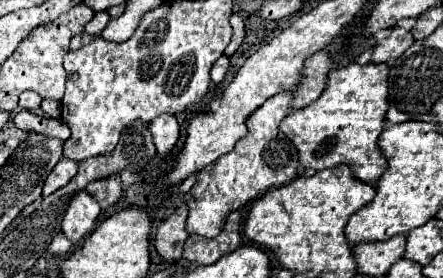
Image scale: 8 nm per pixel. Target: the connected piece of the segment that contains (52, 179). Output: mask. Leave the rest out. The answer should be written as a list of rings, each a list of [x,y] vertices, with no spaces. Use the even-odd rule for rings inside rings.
[[[61,158],[61,160],[57,162],[57,166],[53,168],[53,172],[49,174],[49,178],[45,180],[43,196],[49,196],[49,194],[53,194],[55,190],[59,190],[61,186],[69,184],[69,180],[77,174],[77,168],[79,168],[79,162],[75,162],[75,160],[67,160],[67,158]]]

